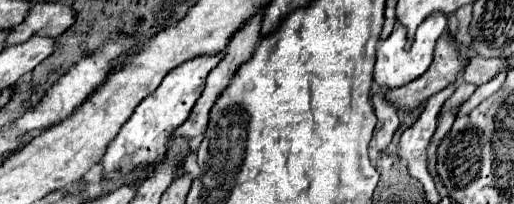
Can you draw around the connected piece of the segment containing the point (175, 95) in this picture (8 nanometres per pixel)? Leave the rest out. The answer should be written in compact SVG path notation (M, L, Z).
M222 51L212 57L190 59L186 65L172 69L164 77L160 87L152 95L142 99L142 103L134 109L132 117L122 125L118 135L106 147L106 153L100 159L104 175L108 175L112 171L120 171L122 175L132 173L136 167L150 165L162 153L166 153L172 133L176 131L176 127L180 127L188 119L190 109L194 107L196 99L200 97L200 93L204 89L206 73L210 73L210 69L214 69L214 65L218 65L218 57L222 57Z

